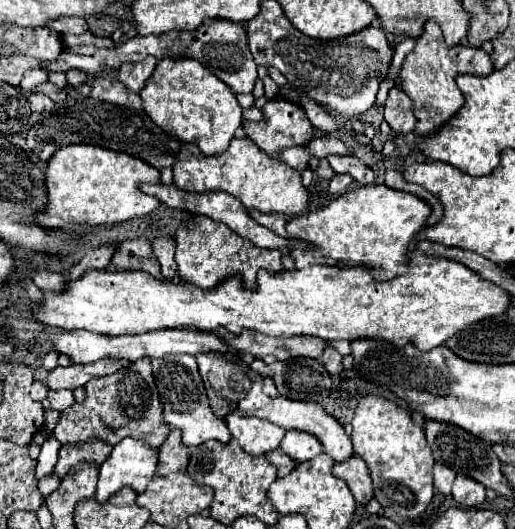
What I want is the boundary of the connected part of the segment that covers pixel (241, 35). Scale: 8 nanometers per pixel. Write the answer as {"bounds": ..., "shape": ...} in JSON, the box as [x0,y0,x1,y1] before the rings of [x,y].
{"bounds":[44,20,256,92],"shape":[[[210,20],[204,22],[194,32],[164,32],[164,34],[150,34],[150,36],[134,36],[126,40],[124,44],[118,44],[116,48],[96,48],[96,46],[70,46],[66,48],[66,54],[58,58],[58,62],[52,62],[50,66],[44,66],[48,72],[66,72],[70,68],[78,68],[88,72],[90,76],[96,76],[104,66],[108,68],[120,68],[124,62],[140,62],[146,56],[154,56],[158,60],[172,56],[172,58],[194,58],[202,62],[210,72],[214,72],[232,92],[252,92],[256,74],[256,62],[248,50],[248,34],[246,26],[240,22],[230,20]]]}

